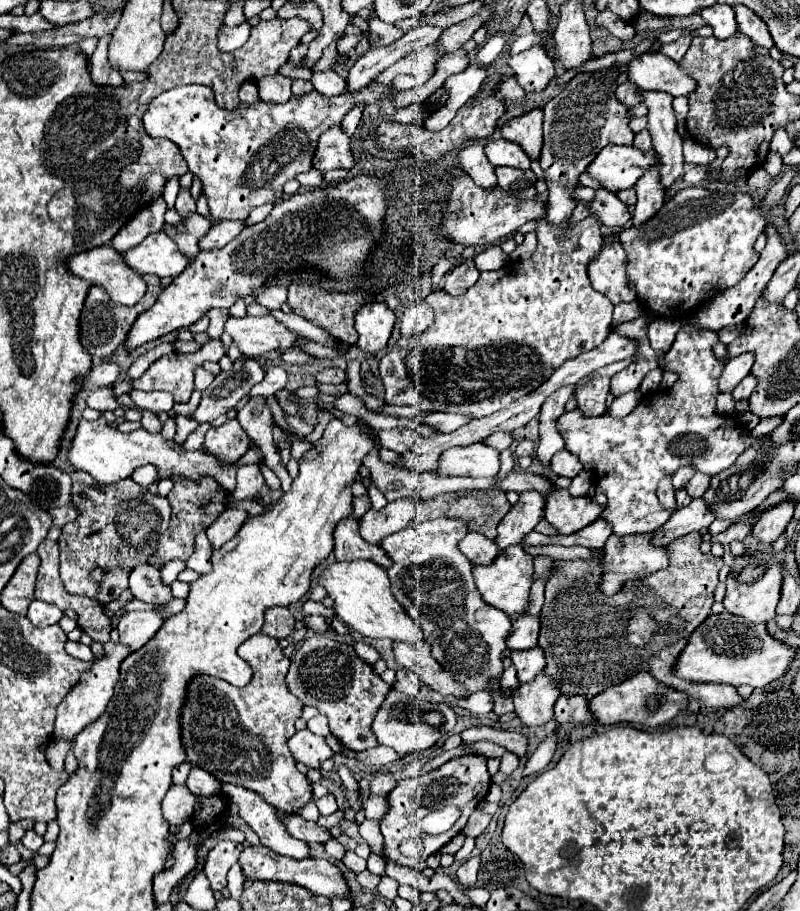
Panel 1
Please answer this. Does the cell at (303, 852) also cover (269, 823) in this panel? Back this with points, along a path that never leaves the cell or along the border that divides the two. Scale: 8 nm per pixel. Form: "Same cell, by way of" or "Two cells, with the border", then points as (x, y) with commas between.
Same cell, by way of (283, 843)

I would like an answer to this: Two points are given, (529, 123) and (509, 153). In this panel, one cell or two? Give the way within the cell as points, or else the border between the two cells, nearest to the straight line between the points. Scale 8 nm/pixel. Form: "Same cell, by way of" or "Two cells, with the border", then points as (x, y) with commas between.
Two cells, with the border (503, 139), (518, 144), (521, 148), (523, 148), (525, 154), (527, 154), (527, 156), (529, 156), (531, 160)

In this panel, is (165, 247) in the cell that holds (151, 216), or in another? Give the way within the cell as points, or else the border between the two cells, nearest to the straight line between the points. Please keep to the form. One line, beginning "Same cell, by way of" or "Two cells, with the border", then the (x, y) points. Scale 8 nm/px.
Two cells, with the border (124, 255), (131, 248), (141, 244), (152, 233), (166, 233)

